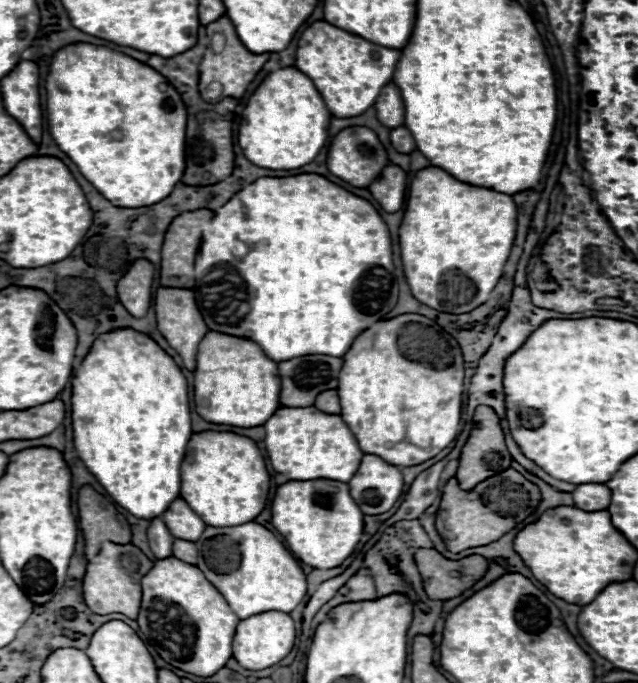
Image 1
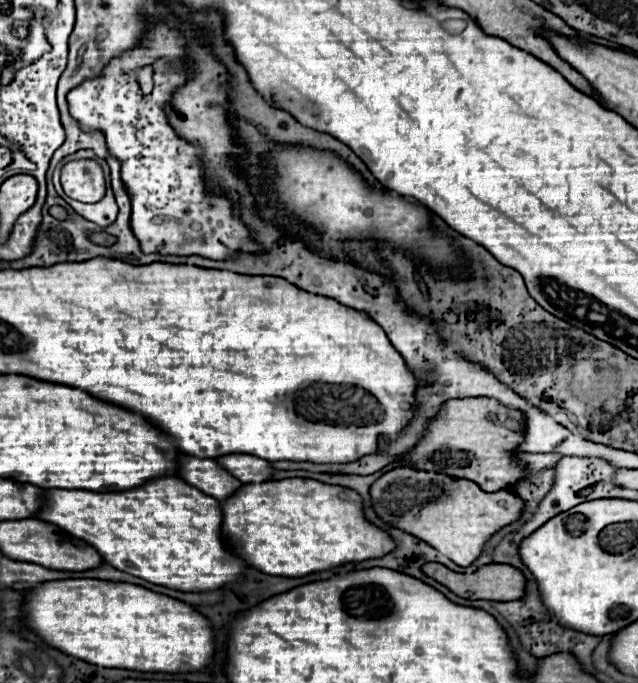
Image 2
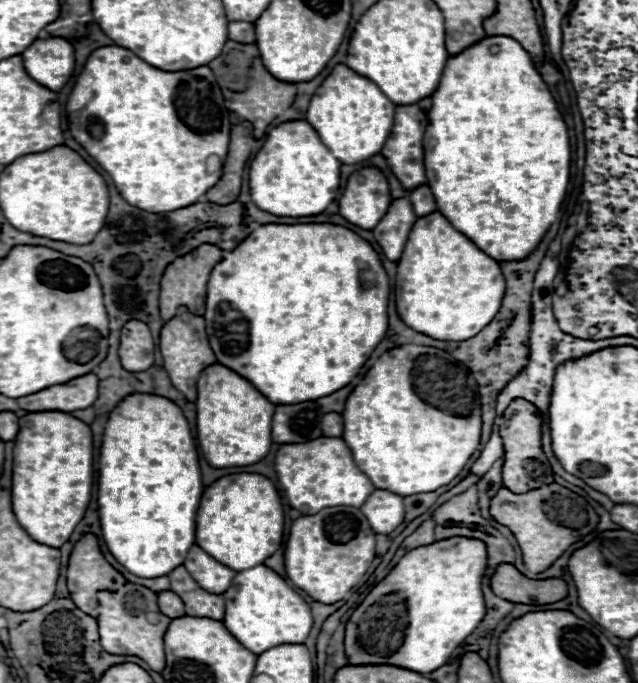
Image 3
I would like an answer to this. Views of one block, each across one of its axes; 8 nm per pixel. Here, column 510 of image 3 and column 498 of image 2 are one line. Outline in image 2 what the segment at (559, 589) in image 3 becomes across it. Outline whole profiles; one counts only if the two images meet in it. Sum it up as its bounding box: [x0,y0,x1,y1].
[422,562,526,602]

